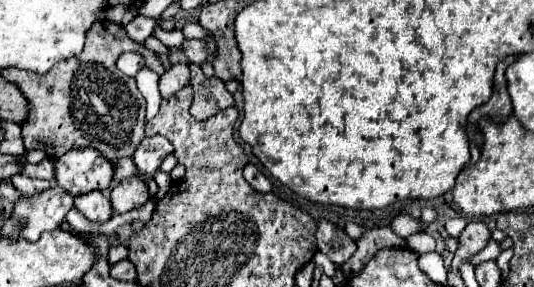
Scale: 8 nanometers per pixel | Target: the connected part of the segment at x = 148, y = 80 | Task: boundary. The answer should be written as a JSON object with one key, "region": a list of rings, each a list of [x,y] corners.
{"region":[[[143,67],[137,75],[135,75],[135,81],[137,81],[137,87],[141,91],[141,95],[145,97],[147,101],[147,109],[151,109],[151,119],[157,115],[159,111],[159,103],[161,103],[161,95],[159,95],[159,89],[157,89],[157,83],[159,83],[159,75],[147,67]]]}

